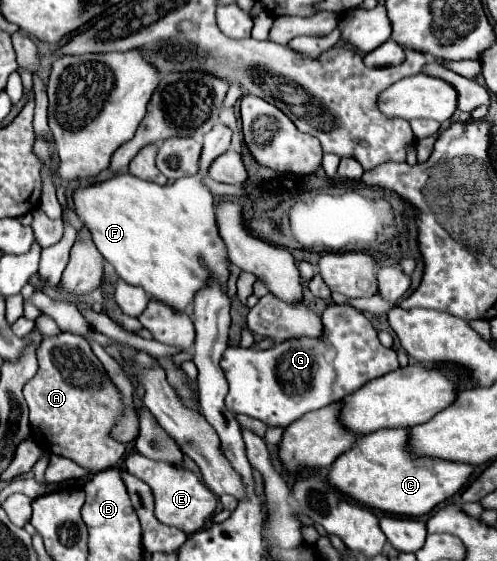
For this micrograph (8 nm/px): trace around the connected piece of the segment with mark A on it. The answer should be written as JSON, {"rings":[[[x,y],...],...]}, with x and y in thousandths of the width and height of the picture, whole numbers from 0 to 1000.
{"rings":[[[121,594],[85,608],[76,619],[76,665],[48,686],[48,711],[60,729],[64,783],[76,786],[89,804],[109,811],[137,807],[125,815],[157,829],[165,829],[181,807],[181,829],[169,832],[185,843],[221,836],[245,818],[254,793],[225,783],[221,768],[249,740],[254,722],[169,601]]]}

